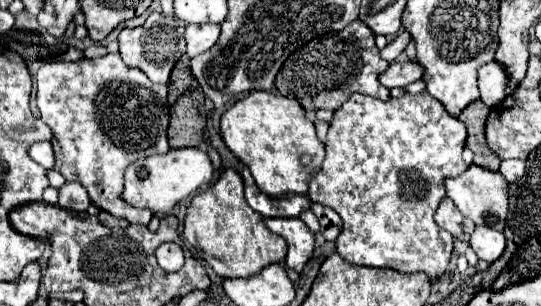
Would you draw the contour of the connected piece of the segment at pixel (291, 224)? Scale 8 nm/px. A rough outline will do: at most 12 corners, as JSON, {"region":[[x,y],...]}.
{"region":[[265,218],[287,240],[285,264],[301,272],[313,256],[315,234],[301,218]]}

